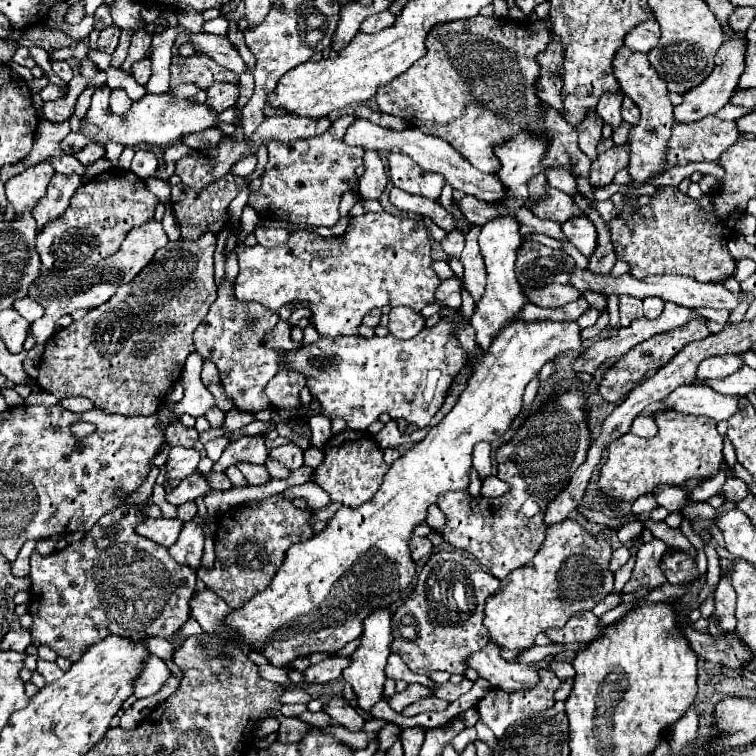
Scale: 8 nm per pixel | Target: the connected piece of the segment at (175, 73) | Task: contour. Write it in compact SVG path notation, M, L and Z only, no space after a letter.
M193 54L191 58L173 56L171 60L171 86L183 82L195 82L201 90L207 90L213 82L239 82L239 76L221 68L209 56Z

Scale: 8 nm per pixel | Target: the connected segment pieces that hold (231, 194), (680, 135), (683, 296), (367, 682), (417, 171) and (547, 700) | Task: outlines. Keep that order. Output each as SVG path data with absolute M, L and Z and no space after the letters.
M266 145L260 146L256 157L257 167L249 178L239 178L239 176L229 172L229 176L223 176L221 180L209 184L209 188L205 188L205 192L193 192L191 188L185 188L185 184L173 184L171 186L171 206L173 206L173 212L175 212L177 224L181 228L181 238L183 240L197 240L203 232L227 224L227 206L229 206L229 202L237 196L237 192L245 186L247 180L258 178L265 172L265 166L268 162Z
M707 116L689 124L673 124L673 136L667 148L671 166L687 162L713 162L741 138L735 122L723 122L717 116Z
M575 268L571 272L571 280L569 280L579 292L585 292L585 290L595 290L595 292L603 292L603 294L629 294L629 296L635 296L635 298L647 298L647 296L657 296L657 298L663 298L663 300L669 300L673 304L679 304L679 306L689 306L689 308L717 308L717 310L735 310L741 302L745 302L747 294L743 290L739 290L737 294L735 292L729 292L723 284L703 284L703 282L697 282L693 278L687 278L687 276L651 276L651 278L645 278L645 280L637 280L629 274L623 274L619 278L613 278L613 276L593 276L589 270L579 270Z
M377 610L373 616L369 616L363 624L363 636L359 648L351 654L353 662L349 668L343 670L343 678L351 682L353 692L357 696L357 704L361 710L369 712L379 700L383 700L383 682L385 682L385 664L391 654L389 644L391 644L391 614L389 610Z
M389 154L387 162L389 162L389 178L397 188L409 194L425 196L429 200L439 200L441 190L445 186L445 178L441 174L425 172L405 154Z
M539 668L537 672L539 672L539 684L535 684L533 688L529 688L529 690L525 690L525 692L511 692L511 694L509 694L509 692L503 692L503 690L499 690L499 688L491 688L491 690L487 690L485 698L479 700L479 704L477 704L479 720L481 720L487 728L491 728L497 738L501 738L503 732L505 732L511 724L515 724L515 722L519 722L519 720L525 720L525 718L531 718L533 714L539 714L539 712L545 712L545 710L553 708L553 704L555 704L553 694L555 694L555 690L559 688L561 682L557 680L557 676L555 676L551 670Z

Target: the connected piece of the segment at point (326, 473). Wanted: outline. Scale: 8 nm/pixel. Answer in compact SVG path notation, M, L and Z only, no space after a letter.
M349 432L349 438L333 436L325 444L325 460L315 470L313 480L331 496L331 502L359 506L373 498L381 486L381 448L365 432Z

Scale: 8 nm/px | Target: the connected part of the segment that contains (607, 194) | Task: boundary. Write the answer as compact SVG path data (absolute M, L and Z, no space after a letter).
M611 184L611 186L605 186L605 188L593 188L593 196L595 196L595 200L607 200L607 198L611 198L615 192L621 192L621 190L623 190L623 186Z

